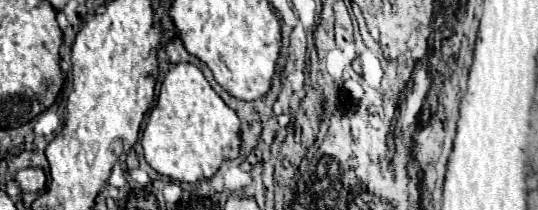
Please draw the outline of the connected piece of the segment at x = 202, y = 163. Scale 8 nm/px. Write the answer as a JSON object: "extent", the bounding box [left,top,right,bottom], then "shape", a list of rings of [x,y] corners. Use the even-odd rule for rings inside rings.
{"extent":[142,63,240,183],"shape":[[[192,63],[172,65],[168,75],[162,81],[158,101],[148,115],[146,129],[142,133],[142,149],[148,165],[158,173],[184,183],[198,183],[202,179],[212,177],[224,159],[236,159],[240,153],[240,119],[238,115],[220,99],[220,95],[210,87],[202,71]]]}

